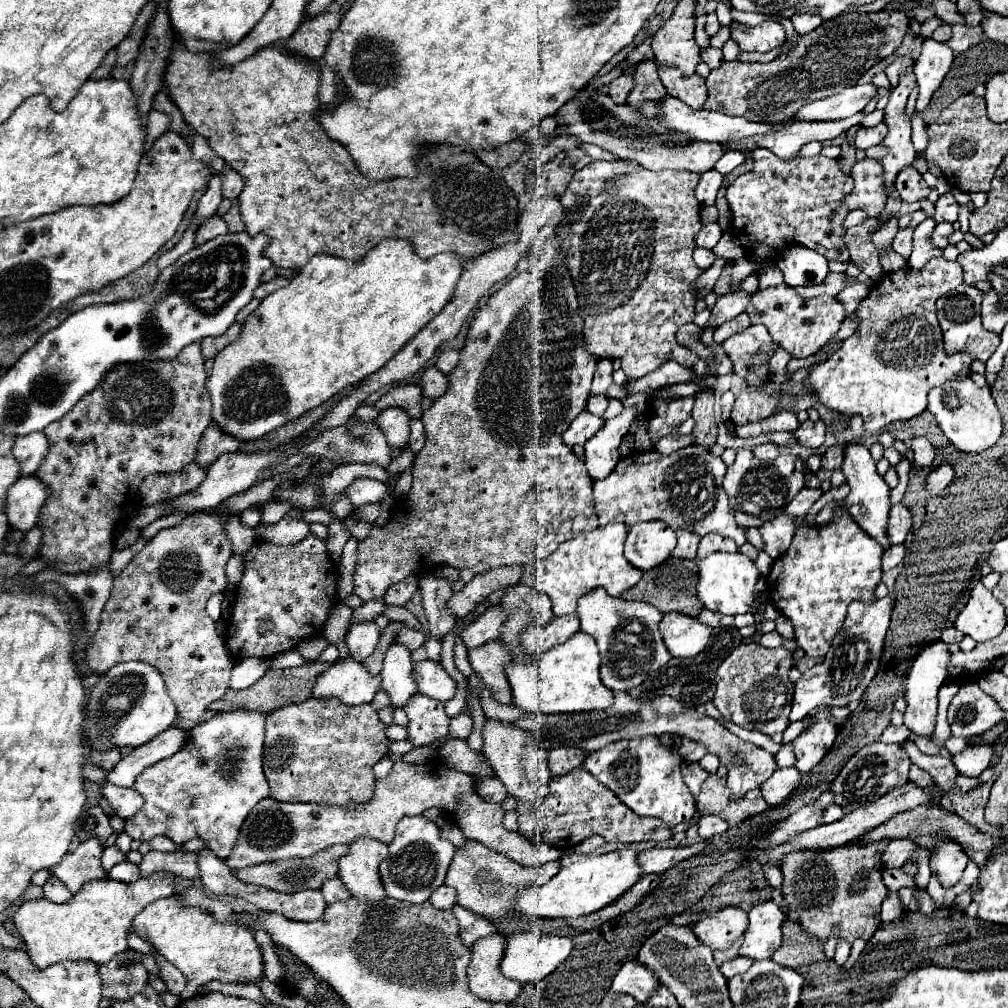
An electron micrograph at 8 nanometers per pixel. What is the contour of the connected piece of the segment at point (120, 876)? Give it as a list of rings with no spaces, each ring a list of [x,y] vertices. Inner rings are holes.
[[[128,860],[116,864],[108,874],[110,874],[112,880],[120,880],[120,882],[136,882],[140,878],[138,866],[132,864],[132,862],[128,862]]]

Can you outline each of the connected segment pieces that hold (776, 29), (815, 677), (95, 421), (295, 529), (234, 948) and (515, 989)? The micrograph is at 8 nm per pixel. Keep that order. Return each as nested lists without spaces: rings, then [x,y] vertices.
[[[762,22],[758,26],[740,26],[732,30],[732,40],[742,52],[770,52],[784,44],[784,26],[778,22]]]
[[[890,596],[880,598],[874,604],[852,602],[848,606],[844,626],[836,634],[824,662],[806,670],[802,678],[796,682],[790,722],[806,718],[808,712],[820,704],[848,706],[850,702],[858,702],[862,698],[864,690],[870,686],[872,678],[878,672],[878,664],[884,650],[884,638],[890,628],[892,608],[894,608],[894,600]]]
[[[200,342],[186,346],[174,360],[124,362],[114,366],[96,390],[80,398],[72,412],[44,430],[50,448],[40,470],[36,470],[36,478],[50,490],[48,502],[44,502],[38,518],[42,530],[40,558],[46,560],[48,566],[62,574],[80,574],[80,570],[92,570],[92,566],[110,562],[114,530],[120,526],[120,520],[126,518],[122,506],[128,496],[138,492],[138,486],[148,474],[172,474],[184,470],[194,460],[200,436],[210,424],[212,404],[204,388],[206,378]]]
[[[284,516],[278,524],[274,526],[256,526],[256,534],[258,538],[266,540],[266,542],[272,542],[272,544],[296,544],[296,542],[302,542],[306,536],[308,536],[310,528],[308,528],[308,522],[304,520],[292,520],[290,516]]]
[[[178,896],[162,898],[146,906],[134,918],[134,932],[154,944],[158,952],[174,964],[188,980],[182,1000],[196,996],[196,990],[210,980],[236,982],[236,984],[256,984],[264,976],[264,962],[258,942],[254,940],[254,930],[238,922],[216,922],[204,908],[186,906]]]
[[[502,934],[484,936],[472,946],[472,960],[468,966],[468,984],[470,984],[470,990],[474,994],[478,994],[478,998],[482,998],[482,1000],[512,1002],[520,994],[520,982],[510,980],[500,972],[500,962],[502,962],[504,950],[506,950],[506,936],[502,936]]]

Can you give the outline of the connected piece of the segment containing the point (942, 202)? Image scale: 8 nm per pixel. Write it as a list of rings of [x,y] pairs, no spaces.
[[[950,192],[942,194],[940,200],[936,202],[936,214],[934,214],[934,220],[936,222],[956,222],[958,220],[958,202],[954,200],[954,196]]]

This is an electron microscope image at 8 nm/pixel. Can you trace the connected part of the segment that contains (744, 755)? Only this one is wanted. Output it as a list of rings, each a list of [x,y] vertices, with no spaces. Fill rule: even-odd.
[[[626,692],[614,694],[614,704],[608,710],[592,710],[592,712],[580,712],[580,714],[524,714],[516,722],[512,722],[518,728],[530,730],[542,750],[552,750],[560,746],[576,746],[590,752],[596,752],[604,748],[610,742],[618,740],[630,740],[640,736],[660,736],[660,734],[678,734],[682,738],[692,738],[696,742],[702,742],[708,752],[716,754],[722,764],[728,766],[728,788],[732,790],[732,798],[738,800],[748,790],[764,784],[776,766],[776,760],[770,752],[740,740],[730,730],[726,730],[722,724],[718,724],[714,718],[700,714],[698,710],[682,706],[678,700],[670,696],[660,696],[654,700],[634,700]]]

